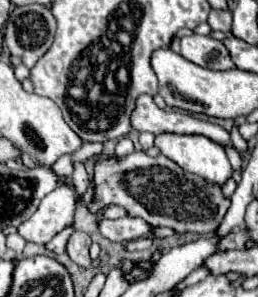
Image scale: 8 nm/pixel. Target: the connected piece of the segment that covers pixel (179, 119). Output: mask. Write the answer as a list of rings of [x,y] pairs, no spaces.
[[[141,94],[137,98],[135,110],[131,114],[131,126],[137,132],[151,132],[151,134],[161,134],[161,132],[203,134],[221,146],[231,144],[229,134],[221,126],[197,120],[191,114],[179,110],[161,110],[147,94]]]

